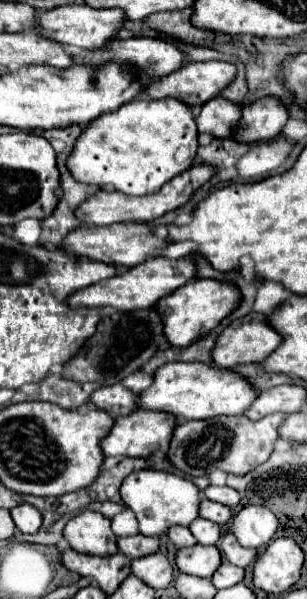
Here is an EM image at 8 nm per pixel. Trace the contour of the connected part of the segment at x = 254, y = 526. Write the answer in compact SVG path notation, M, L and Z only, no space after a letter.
M245 506L233 518L233 534L245 548L263 548L271 542L279 522L265 506Z

